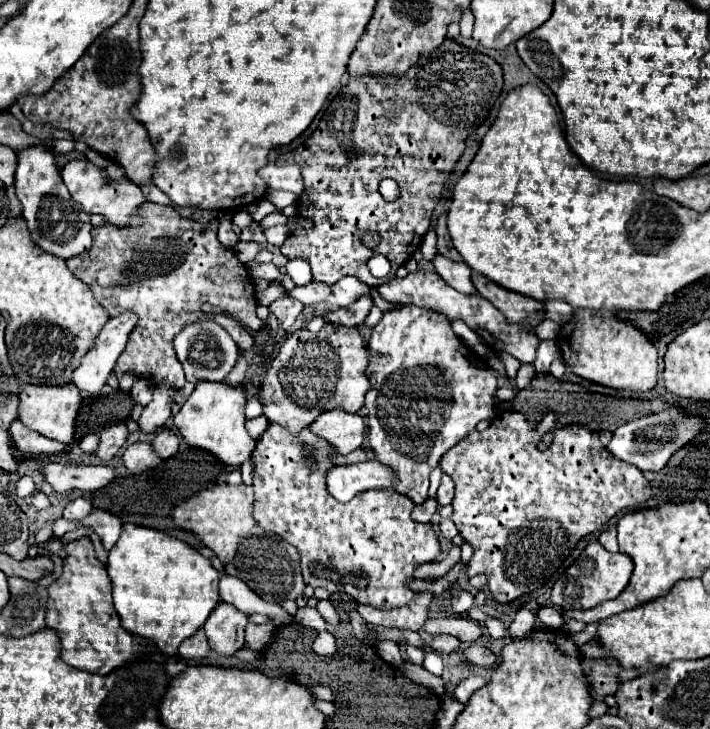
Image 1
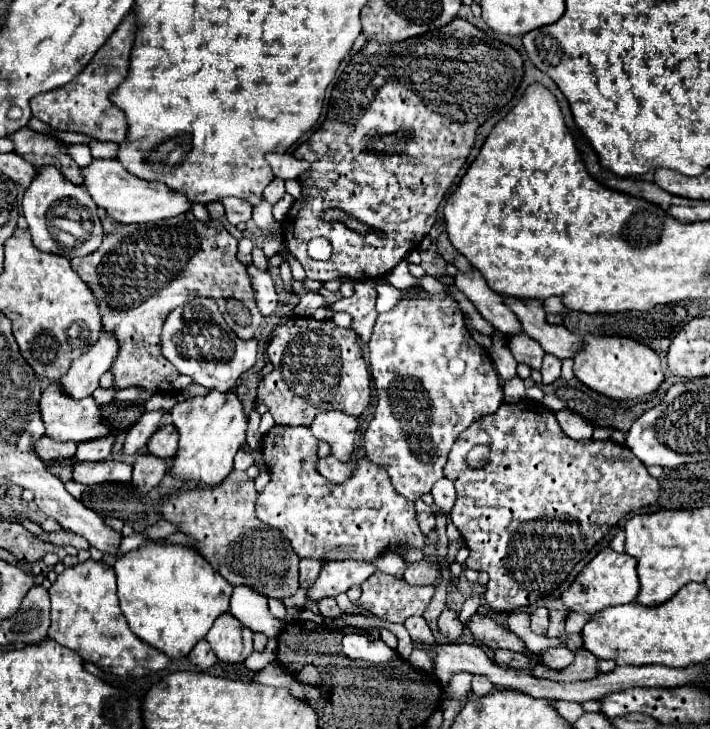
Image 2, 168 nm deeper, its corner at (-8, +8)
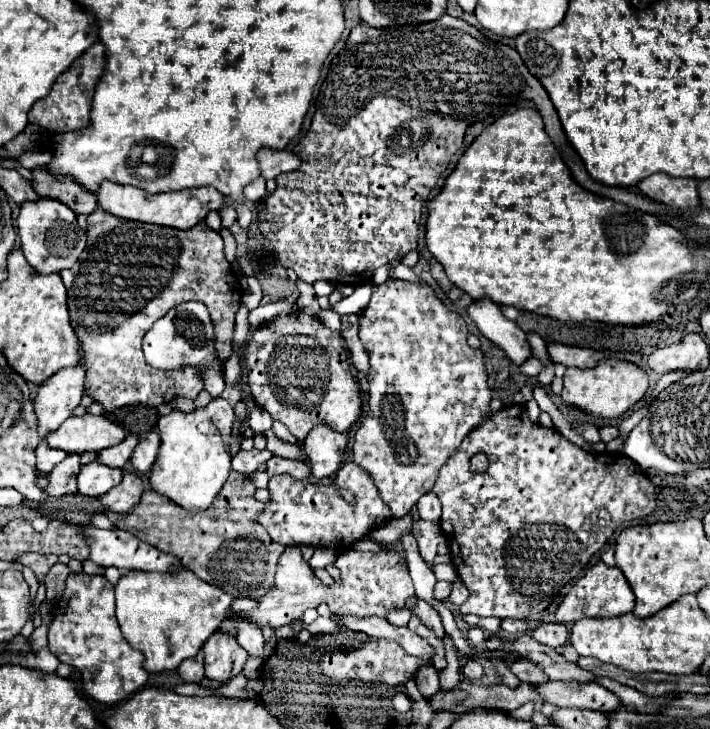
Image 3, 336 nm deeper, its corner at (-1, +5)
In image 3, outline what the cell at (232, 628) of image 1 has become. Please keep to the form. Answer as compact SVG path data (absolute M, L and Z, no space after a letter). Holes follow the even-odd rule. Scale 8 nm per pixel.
M219 630L213 632L209 640L203 644L203 654L205 676L215 682L227 682L235 674L239 674L249 656L233 636Z

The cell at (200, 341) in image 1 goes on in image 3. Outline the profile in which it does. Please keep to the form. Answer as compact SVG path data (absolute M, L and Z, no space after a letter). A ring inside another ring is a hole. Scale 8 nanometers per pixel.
M181 302L171 308L163 318L159 318L143 338L143 354L149 366L157 370L179 370L193 366L199 370L205 390L217 398L225 390L225 368L217 360L215 350L215 328L205 304L199 302Z

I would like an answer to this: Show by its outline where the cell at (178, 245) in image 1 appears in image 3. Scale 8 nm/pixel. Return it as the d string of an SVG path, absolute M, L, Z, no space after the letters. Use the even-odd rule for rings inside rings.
M95 210L87 218L87 248L73 268L61 272L61 278L67 286L71 322L83 344L83 358L79 362L87 368L85 394L93 396L95 402L101 402L107 412L131 404L159 406L163 402L171 402L177 396L193 400L203 390L203 382L195 370L193 376L169 376L165 370L151 368L143 358L141 342L145 332L157 318L161 318L163 312L169 312L181 302L201 300L209 308L215 322L217 354L223 362L231 354L235 314L241 306L241 284L223 254L223 238L219 232L205 224L195 224L189 230L177 230L155 224L117 220L117 216Z

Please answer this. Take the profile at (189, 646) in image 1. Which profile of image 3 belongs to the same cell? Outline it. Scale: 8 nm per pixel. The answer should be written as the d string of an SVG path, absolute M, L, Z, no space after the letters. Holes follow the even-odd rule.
M199 652L199 654L195 654L193 658L183 660L183 662L179 664L177 672L179 672L179 676L181 676L185 682L195 682L195 684L199 684L199 682L203 680L203 676L205 676L205 672L203 672L203 654Z

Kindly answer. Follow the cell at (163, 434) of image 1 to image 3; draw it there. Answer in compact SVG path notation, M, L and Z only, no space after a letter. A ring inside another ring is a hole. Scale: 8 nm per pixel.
M145 432L139 436L139 444L131 456L131 464L139 474L147 474L157 460L157 452L161 448L161 438L157 432Z

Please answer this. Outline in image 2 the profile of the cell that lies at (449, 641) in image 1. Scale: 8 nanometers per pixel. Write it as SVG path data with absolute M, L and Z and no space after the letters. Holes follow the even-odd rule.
M444 609L438 617L438 629L440 633L448 639L448 641L456 641L460 635L462 635L462 629L464 625L460 623L458 615L452 611L452 609Z

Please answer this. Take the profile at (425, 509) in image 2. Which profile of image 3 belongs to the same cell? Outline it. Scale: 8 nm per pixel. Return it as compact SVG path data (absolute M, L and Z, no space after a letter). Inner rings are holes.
M413 512L405 514L405 518L393 518L391 522L387 522L385 526L375 528L369 538L381 546L389 546L397 540L401 540L405 534L411 534L411 526L413 526Z

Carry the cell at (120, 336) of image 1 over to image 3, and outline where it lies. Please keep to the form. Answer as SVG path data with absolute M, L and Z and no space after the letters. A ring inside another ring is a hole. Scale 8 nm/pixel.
M69 366L45 380L33 400L39 420L39 434L59 428L79 406L85 394L85 368Z

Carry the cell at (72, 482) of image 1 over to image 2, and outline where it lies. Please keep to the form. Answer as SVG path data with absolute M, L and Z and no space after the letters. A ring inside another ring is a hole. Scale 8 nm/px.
M98 461L98 463L74 463L72 479L82 485L100 483L128 483L132 477L132 467L124 461Z

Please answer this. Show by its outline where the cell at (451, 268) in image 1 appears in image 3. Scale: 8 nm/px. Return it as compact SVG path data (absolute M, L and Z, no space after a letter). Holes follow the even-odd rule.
M473 300L467 314L487 340L495 342L507 352L515 366L521 366L521 362L531 356L525 332L513 320L507 320L501 306L497 306L493 300Z

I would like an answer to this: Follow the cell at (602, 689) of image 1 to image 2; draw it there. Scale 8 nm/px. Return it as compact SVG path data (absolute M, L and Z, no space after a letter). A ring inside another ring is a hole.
M580 649L576 653L576 659L572 665L568 665L566 669L560 669L560 671L554 671L554 669L542 669L542 665L536 665L532 669L532 675L534 677L544 677L544 679L550 679L550 681L566 681L566 683L572 683L572 681L588 681L592 677L596 677L600 671L598 671L598 659L592 657L586 649Z

